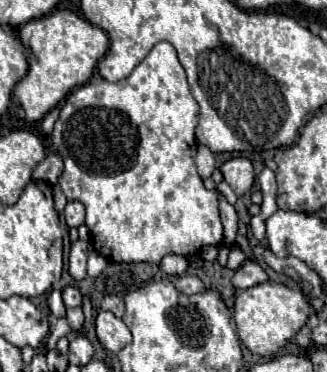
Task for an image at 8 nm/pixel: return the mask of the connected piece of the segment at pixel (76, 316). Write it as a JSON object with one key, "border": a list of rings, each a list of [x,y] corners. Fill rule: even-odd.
{"border":[[[70,308],[66,312],[66,320],[68,320],[72,332],[82,332],[82,324],[84,324],[84,312],[82,312],[82,308]]]}

